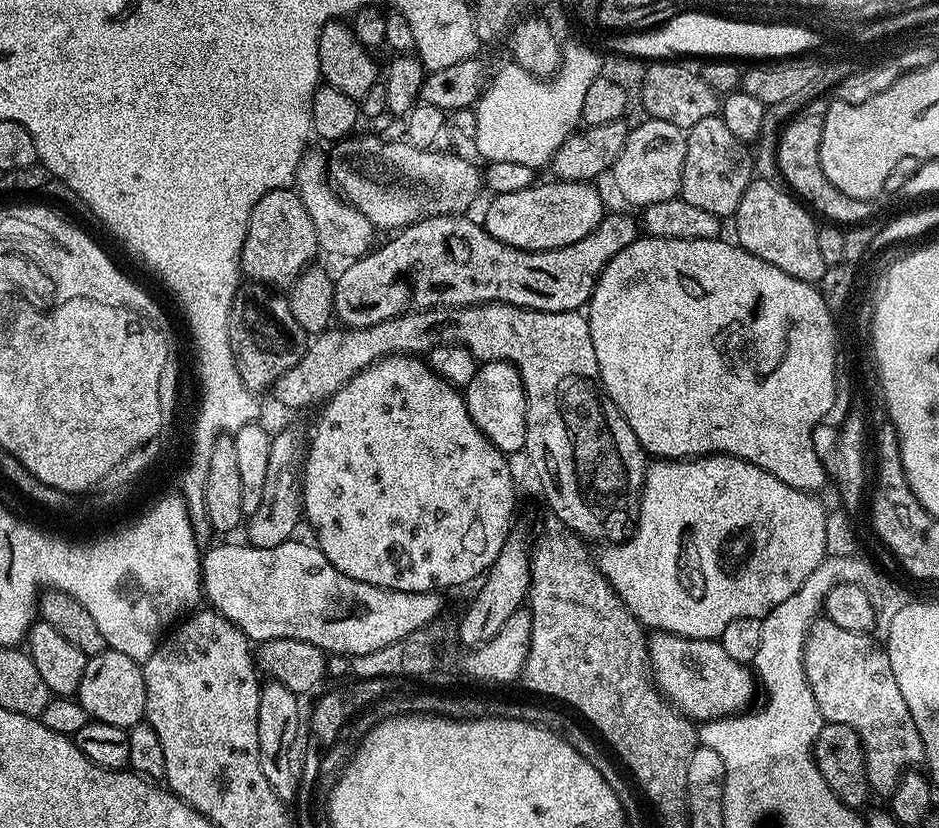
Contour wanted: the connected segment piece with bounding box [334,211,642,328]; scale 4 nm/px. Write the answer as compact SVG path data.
M609 211L602 218L602 222L598 222L598 226L594 226L594 230L590 230L590 234L586 234L586 238L578 238L578 242L574 242L570 246L551 248L542 252L527 252L526 250L518 250L517 248L498 242L496 238L484 229L483 223L476 221L475 224L470 217L471 215L461 214L459 216L431 216L426 220L419 220L416 224L411 224L409 228L399 229L393 235L396 236L393 240L386 241L384 245L381 243L379 247L369 252L367 256L362 256L359 260L351 261L345 267L348 269L341 276L337 275L335 277L335 319L345 328L369 328L375 324L381 324L384 320L390 320L395 316L402 316L406 312L415 312L426 308L469 308L471 304L509 304L510 306L529 308L530 310L538 310L539 312L575 312L587 305L588 299L594 294L594 286L602 274L604 265L610 262L610 258L614 258L614 254L618 254L618 250L626 250L626 246L630 246L630 242L639 240L642 235L642 228L638 223L637 217L635 220L634 217L627 216L624 212Z

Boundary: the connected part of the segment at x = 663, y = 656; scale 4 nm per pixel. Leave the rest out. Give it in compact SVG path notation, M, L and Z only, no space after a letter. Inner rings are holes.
M656 632L648 636L648 662L652 679L661 696L674 708L679 708L693 722L721 720L724 716L735 716L749 707L752 695L757 695L758 681L753 669L746 664L734 662L719 640L690 640L669 632Z

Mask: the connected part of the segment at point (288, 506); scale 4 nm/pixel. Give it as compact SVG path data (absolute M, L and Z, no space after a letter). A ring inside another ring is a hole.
M284 428L272 436L270 446L270 466L266 466L266 482L262 490L262 502L258 510L247 517L247 543L254 548L273 548L285 544L297 535L296 527L302 524L302 480L292 469L292 464L299 465L302 460L302 444L300 436L292 428Z

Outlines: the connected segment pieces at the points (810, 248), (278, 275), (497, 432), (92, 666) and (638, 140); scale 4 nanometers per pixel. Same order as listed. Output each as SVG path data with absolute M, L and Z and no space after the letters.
M756 178L750 186L746 186L746 194L742 194L742 202L738 202L734 217L735 239L739 247L762 258L762 262L770 266L778 266L778 270L790 274L790 278L819 285L828 264L822 262L818 247L818 224L812 219L813 213L791 191L778 189Z
M291 187L279 188L254 206L240 255L240 271L249 281L280 290L290 286L318 256L314 222Z
M507 360L481 363L462 395L470 410L470 418L474 418L474 426L482 430L484 437L496 449L505 454L523 453L526 442L526 390L513 364Z
M105 647L104 651L96 656L88 657L86 674L82 674L82 686L78 693L78 699L91 719L106 722L110 726L130 729L145 719L144 669L137 661L126 658L126 654Z
M644 118L637 128L636 125L631 127L626 146L622 146L622 154L618 154L610 169L610 177L616 183L621 198L628 204L639 206L677 199L686 162L687 141L685 129L671 122Z

